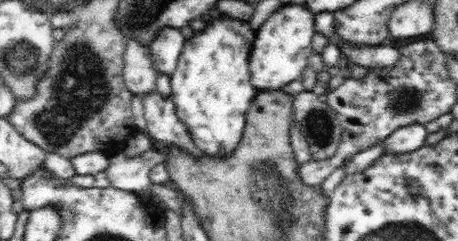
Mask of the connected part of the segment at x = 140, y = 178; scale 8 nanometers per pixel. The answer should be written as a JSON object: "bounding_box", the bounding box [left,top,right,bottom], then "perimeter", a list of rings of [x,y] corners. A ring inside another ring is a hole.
{"bounding_box":[108,149,167,200],"perimeter":[[[151,149],[140,156],[127,158],[120,151],[109,156],[108,179],[111,186],[137,193],[148,200],[154,199],[151,194],[149,174],[156,164],[166,163],[167,154]]]}

